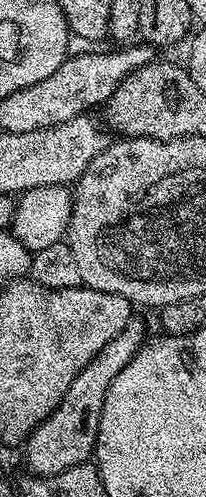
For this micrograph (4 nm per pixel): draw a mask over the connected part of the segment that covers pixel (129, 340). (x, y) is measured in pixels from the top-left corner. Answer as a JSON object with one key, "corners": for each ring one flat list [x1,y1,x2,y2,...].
{"corners":[[131,319,103,349,72,379,72,387,64,391,64,399,41,421,24,442,26,449,26,465,35,477,55,477,77,465,85,465,93,458,96,435,100,427,100,411,104,407,104,399,108,395,108,387,112,387,112,379,132,363,134,356,140,352,147,340,146,325,138,319]]}

